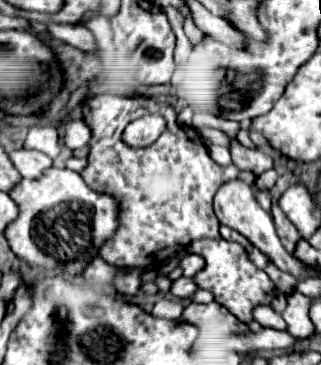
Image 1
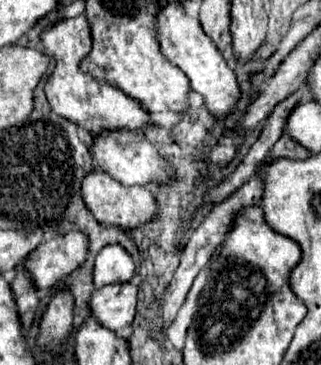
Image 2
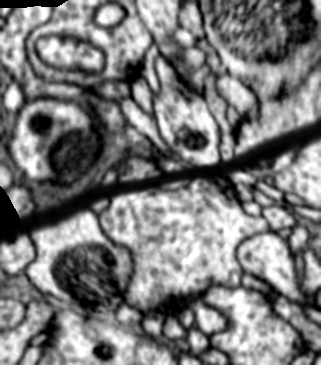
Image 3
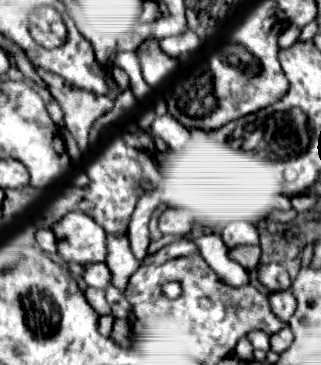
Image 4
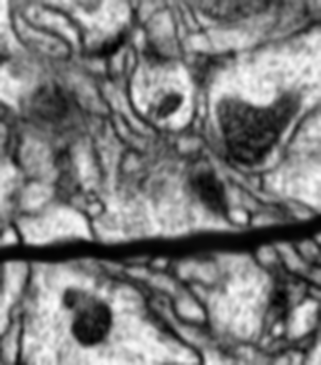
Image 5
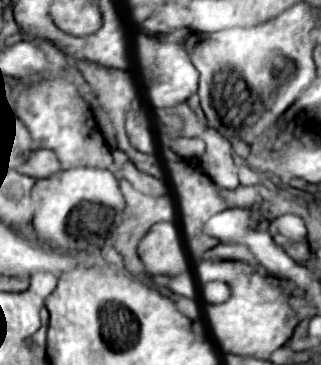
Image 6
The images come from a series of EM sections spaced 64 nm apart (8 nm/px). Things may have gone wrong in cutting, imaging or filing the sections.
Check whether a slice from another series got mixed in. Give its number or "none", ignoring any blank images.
2

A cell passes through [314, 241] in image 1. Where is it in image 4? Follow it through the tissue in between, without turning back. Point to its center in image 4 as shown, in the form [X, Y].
[284, 303]

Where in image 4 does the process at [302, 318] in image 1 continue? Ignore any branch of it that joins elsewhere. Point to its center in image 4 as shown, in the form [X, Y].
[261, 341]

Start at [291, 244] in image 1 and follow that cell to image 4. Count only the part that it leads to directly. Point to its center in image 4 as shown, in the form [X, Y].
[239, 233]

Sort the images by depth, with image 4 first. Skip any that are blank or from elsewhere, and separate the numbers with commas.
4, 6, 5, 3, 1

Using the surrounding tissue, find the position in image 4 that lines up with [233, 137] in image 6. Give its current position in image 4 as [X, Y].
[193, 129]

